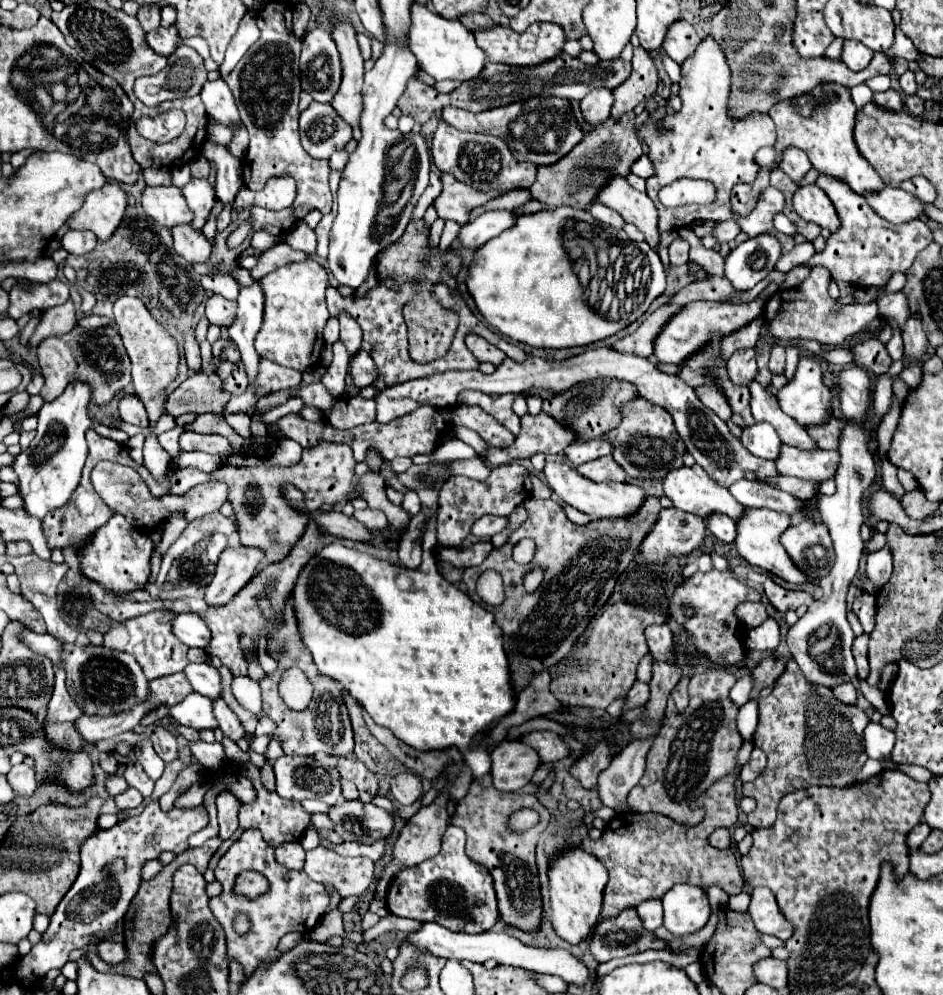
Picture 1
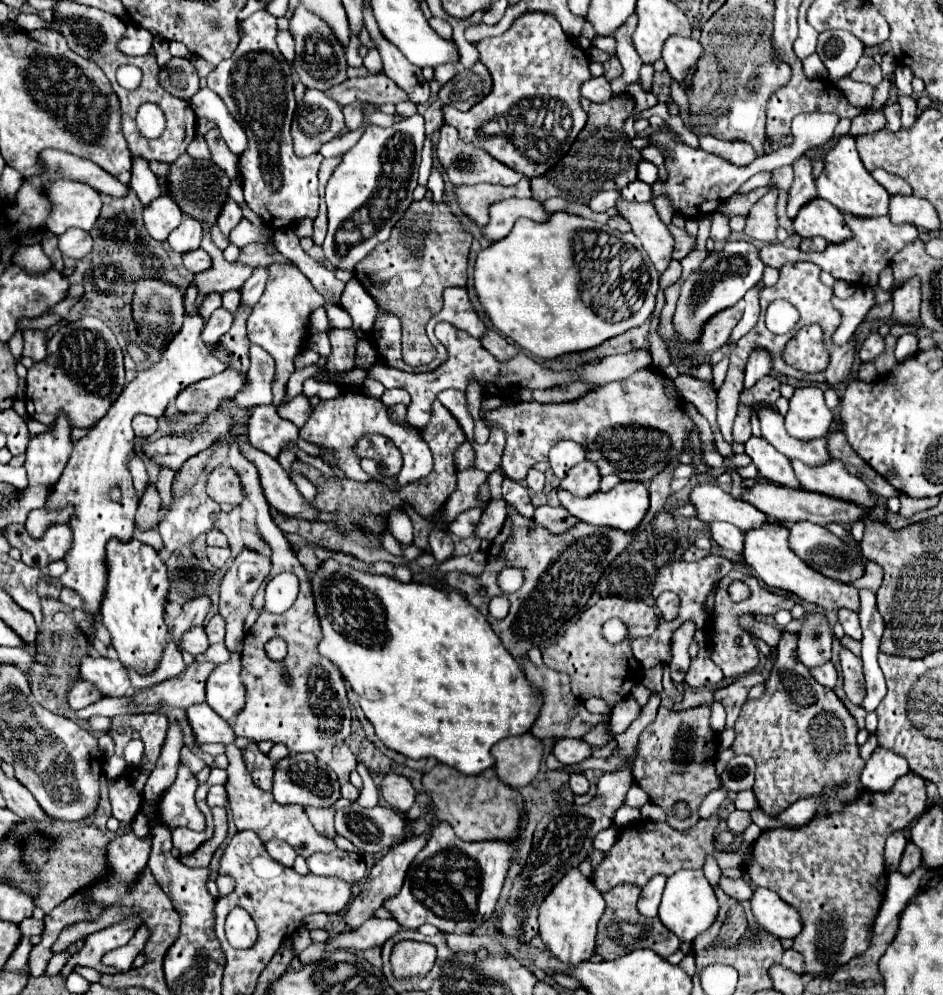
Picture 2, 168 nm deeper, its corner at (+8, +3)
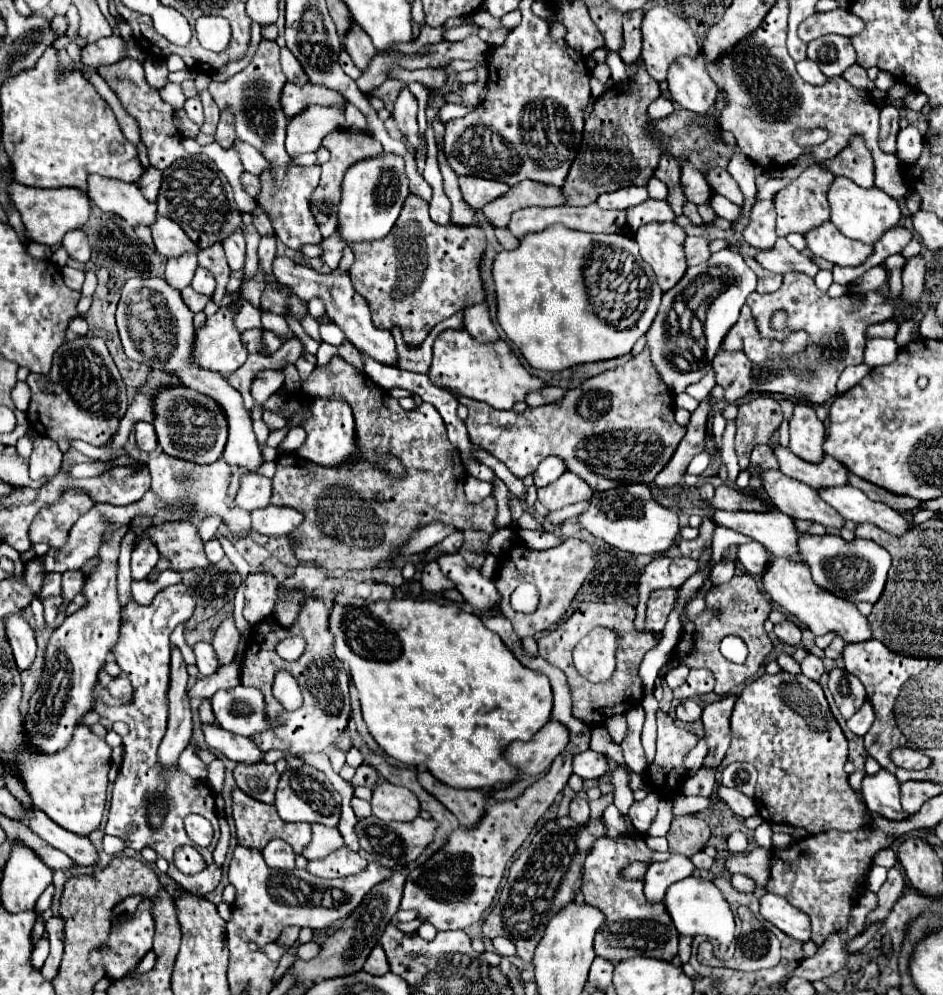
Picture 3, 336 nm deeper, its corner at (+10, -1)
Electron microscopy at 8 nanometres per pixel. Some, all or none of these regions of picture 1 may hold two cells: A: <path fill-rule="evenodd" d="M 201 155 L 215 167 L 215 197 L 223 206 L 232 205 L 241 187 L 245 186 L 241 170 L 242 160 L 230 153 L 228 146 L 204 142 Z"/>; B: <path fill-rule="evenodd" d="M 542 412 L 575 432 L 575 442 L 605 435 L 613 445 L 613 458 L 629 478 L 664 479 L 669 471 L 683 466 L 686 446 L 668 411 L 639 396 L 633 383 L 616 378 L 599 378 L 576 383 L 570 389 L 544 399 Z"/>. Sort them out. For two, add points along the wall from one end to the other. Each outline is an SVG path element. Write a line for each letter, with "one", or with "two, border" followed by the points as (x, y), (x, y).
A: one
B: two, border (639, 396), (630, 400), (621, 409), (622, 417), (620, 422), (604, 434)

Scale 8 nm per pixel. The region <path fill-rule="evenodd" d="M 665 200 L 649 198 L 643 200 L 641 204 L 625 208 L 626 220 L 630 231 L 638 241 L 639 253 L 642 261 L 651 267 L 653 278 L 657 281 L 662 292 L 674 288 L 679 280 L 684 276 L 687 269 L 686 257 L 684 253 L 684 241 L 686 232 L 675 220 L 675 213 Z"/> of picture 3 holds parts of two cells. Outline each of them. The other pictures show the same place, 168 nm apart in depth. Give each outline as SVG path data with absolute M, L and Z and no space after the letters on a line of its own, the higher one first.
M649 198L641 204L625 208L626 220L632 234L638 231L640 225L649 222L670 222L675 220L675 213L665 200Z
M649 222L634 233L642 261L651 267L662 292L674 288L687 269L684 253L686 232L676 222Z

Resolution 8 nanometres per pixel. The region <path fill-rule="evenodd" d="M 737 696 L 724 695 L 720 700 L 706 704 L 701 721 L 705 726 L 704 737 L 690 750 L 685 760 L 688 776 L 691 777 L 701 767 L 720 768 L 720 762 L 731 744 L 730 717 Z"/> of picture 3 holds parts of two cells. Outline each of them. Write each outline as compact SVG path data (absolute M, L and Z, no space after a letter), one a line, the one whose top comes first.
M724 695L720 700L706 704L702 711L701 721L705 726L704 737L708 755L703 763L705 767L720 768L720 762L731 744L730 717L737 696Z
M706 737L700 738L698 744L690 750L689 755L685 760L685 767L688 770L688 776L691 777L703 767L703 763L708 755L708 748L706 743Z

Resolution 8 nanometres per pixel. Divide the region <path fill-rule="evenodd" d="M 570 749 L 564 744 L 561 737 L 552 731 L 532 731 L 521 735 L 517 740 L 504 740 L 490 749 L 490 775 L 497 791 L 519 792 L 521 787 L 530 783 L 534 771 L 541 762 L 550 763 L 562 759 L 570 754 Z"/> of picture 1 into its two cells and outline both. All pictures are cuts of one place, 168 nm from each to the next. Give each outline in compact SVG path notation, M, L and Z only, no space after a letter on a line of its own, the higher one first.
M532 731L532 733L521 735L518 739L535 749L543 763L558 761L570 754L571 751L561 737L552 731Z
M504 740L490 749L490 775L497 791L519 792L540 766L538 752L524 742Z

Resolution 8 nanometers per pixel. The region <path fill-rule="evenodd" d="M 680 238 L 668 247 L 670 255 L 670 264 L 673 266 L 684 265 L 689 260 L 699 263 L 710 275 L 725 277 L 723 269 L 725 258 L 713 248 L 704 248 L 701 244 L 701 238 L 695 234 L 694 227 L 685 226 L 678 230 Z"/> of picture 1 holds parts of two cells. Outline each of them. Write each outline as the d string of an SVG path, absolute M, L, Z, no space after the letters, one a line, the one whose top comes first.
M685 226L678 230L680 238L684 238L690 244L689 260L699 263L710 275L725 277L723 269L725 258L713 248L704 248L701 244L701 238L695 234L694 227Z
M677 238L668 247L668 255L670 255L670 264L673 266L684 265L689 262L690 244L684 238Z

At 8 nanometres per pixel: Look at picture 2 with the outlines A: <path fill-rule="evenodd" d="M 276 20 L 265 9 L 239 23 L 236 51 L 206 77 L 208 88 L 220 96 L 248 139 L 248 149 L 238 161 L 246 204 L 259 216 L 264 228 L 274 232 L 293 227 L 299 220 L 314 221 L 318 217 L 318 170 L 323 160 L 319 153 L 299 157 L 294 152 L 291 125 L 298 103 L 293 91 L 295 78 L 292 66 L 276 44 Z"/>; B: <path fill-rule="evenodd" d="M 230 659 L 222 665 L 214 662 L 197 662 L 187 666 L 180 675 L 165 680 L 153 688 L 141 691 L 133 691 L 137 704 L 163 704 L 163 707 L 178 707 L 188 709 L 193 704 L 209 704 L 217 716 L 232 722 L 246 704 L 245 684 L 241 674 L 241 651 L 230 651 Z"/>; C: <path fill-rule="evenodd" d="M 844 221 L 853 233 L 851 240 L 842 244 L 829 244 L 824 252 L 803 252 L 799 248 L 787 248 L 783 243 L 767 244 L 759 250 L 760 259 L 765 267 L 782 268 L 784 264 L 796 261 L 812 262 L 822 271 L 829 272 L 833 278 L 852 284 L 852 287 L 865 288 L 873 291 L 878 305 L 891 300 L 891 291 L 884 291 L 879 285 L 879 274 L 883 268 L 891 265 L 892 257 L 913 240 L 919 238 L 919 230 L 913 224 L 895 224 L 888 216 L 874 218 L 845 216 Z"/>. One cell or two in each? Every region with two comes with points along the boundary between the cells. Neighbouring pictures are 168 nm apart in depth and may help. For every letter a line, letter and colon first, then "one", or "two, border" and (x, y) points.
A: one
B: two, border (217, 665), (205, 682), (206, 701)
C: one

